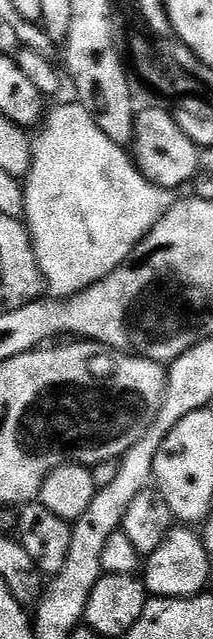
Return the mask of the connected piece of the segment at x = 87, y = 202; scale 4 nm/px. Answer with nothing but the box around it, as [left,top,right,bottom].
[24,103,176,298]

